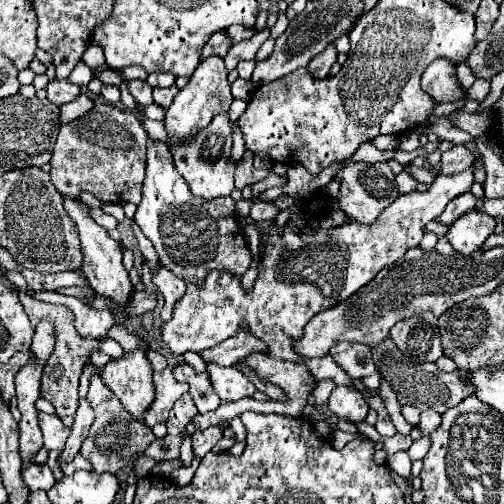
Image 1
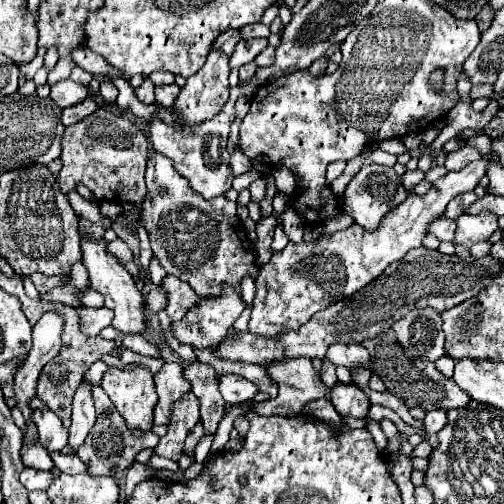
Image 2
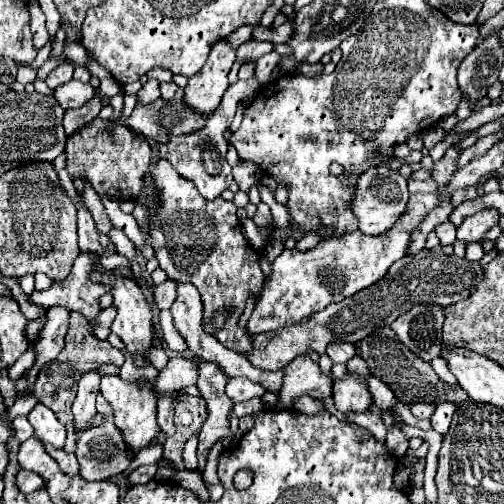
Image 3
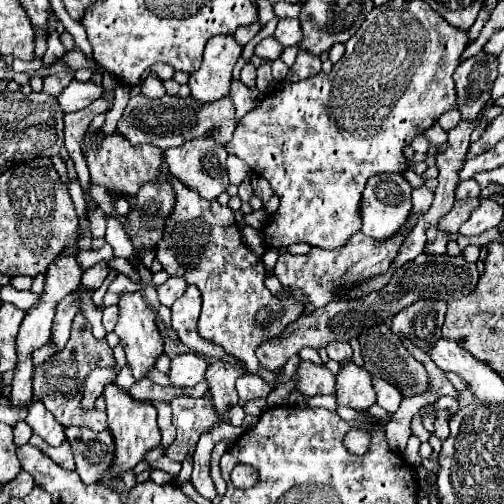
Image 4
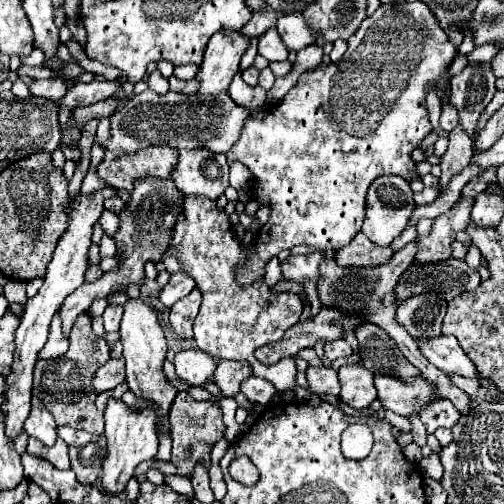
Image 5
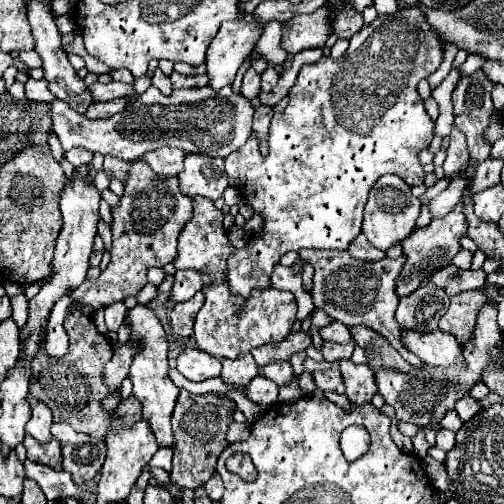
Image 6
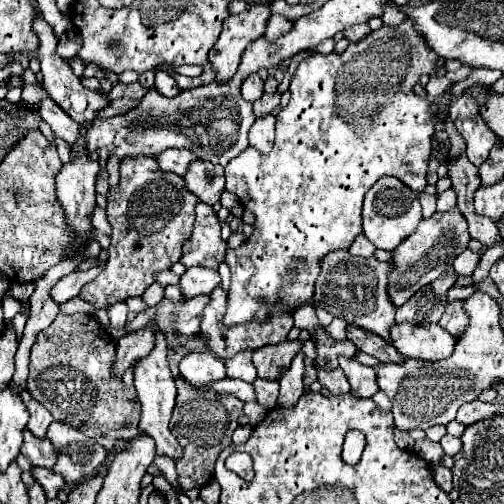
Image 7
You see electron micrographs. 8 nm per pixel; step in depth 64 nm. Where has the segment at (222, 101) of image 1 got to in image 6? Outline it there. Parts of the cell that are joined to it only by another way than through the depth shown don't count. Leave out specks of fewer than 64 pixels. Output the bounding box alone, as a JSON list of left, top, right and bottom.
[206,14,262,90]

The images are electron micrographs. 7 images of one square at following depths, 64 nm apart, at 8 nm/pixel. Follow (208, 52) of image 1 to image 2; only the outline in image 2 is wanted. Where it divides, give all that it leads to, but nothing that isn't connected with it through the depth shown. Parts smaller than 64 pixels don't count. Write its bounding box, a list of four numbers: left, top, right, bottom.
[214,30,240,56]

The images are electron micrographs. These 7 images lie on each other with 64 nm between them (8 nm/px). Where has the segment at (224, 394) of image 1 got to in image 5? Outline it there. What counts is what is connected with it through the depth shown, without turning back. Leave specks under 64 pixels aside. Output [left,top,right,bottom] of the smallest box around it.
[240,376,276,404]

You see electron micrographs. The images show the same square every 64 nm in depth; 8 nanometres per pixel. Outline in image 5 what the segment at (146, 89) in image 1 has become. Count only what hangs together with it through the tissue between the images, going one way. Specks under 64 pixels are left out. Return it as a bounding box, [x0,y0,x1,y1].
[148,70,170,94]

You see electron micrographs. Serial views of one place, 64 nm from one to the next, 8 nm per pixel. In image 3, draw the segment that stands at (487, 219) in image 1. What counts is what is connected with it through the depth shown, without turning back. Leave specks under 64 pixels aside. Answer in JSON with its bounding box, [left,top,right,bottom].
[458,208,500,242]

